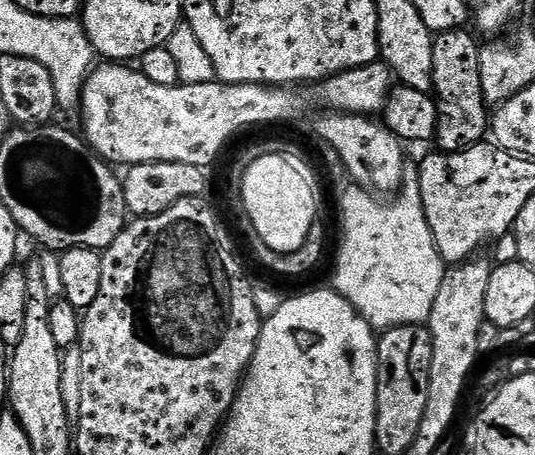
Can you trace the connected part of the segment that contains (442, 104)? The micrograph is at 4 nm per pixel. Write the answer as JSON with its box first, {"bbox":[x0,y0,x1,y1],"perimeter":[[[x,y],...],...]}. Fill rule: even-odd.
{"bbox":[432,28,488,152],"perimeter":[[[457,28],[451,32],[439,32],[432,46],[432,74],[434,75],[434,104],[438,107],[438,121],[434,131],[437,147],[444,152],[463,152],[483,143],[488,136],[488,105],[480,86],[480,47],[479,41],[469,36],[469,31]]]}

